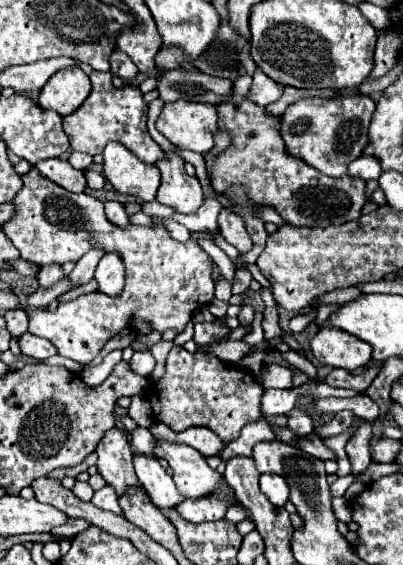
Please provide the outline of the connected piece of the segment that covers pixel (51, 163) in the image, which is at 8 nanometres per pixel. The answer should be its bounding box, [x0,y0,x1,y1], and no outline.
[35,159,85,193]

